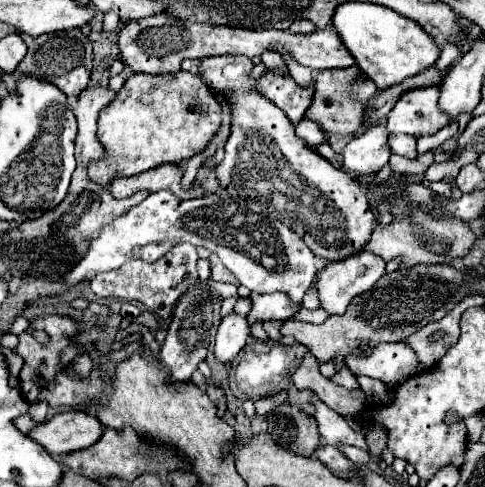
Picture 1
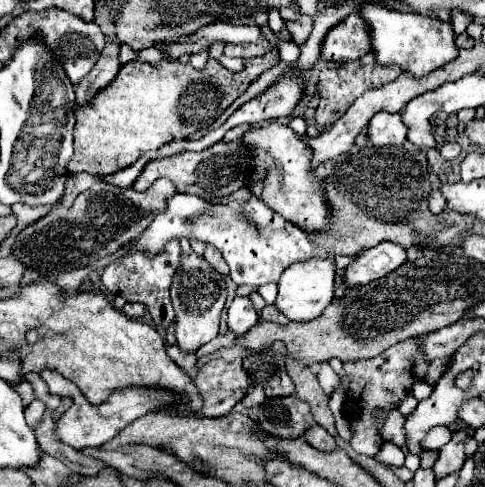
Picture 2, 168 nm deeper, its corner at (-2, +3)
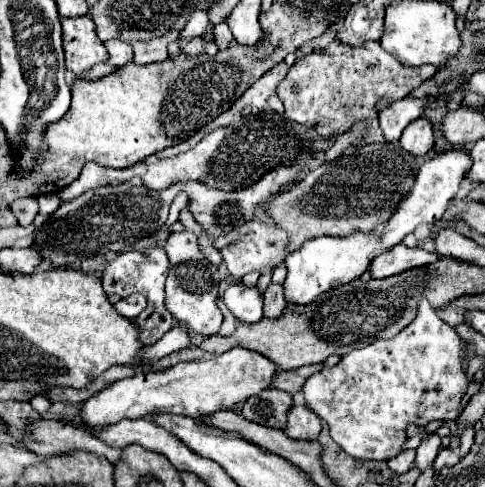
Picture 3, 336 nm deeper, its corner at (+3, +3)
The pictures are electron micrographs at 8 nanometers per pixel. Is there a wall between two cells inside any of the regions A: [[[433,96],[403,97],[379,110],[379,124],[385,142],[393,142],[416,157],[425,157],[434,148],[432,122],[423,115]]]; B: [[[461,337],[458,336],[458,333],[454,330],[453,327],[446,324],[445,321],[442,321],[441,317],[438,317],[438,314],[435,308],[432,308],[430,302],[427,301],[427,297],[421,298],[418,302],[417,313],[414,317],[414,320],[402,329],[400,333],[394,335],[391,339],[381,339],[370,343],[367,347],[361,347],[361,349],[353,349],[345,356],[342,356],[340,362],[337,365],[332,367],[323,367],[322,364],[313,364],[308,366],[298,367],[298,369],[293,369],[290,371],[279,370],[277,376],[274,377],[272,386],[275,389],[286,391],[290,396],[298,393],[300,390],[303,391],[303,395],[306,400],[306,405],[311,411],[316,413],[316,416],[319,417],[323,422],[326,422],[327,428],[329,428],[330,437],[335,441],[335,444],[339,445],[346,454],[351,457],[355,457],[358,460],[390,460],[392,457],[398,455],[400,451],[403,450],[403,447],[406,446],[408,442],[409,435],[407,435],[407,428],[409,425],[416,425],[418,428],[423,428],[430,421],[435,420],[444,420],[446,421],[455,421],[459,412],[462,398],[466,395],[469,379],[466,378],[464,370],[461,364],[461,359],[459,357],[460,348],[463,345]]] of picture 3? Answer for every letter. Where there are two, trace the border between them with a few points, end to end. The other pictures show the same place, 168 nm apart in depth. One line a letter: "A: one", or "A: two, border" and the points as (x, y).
A: two, border (423, 116), (412, 120), (403, 129), (397, 144)
B: two, border (323, 367), (314, 372), (303, 383), (301, 389)

